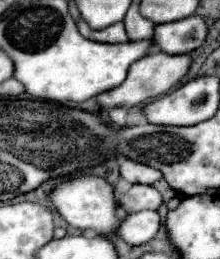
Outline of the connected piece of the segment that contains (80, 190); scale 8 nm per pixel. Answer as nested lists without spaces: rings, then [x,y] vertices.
[[[79,175],[71,179],[61,179],[47,195],[53,209],[77,229],[95,229],[97,233],[111,233],[119,225],[117,205],[113,199],[113,187],[97,175]]]

